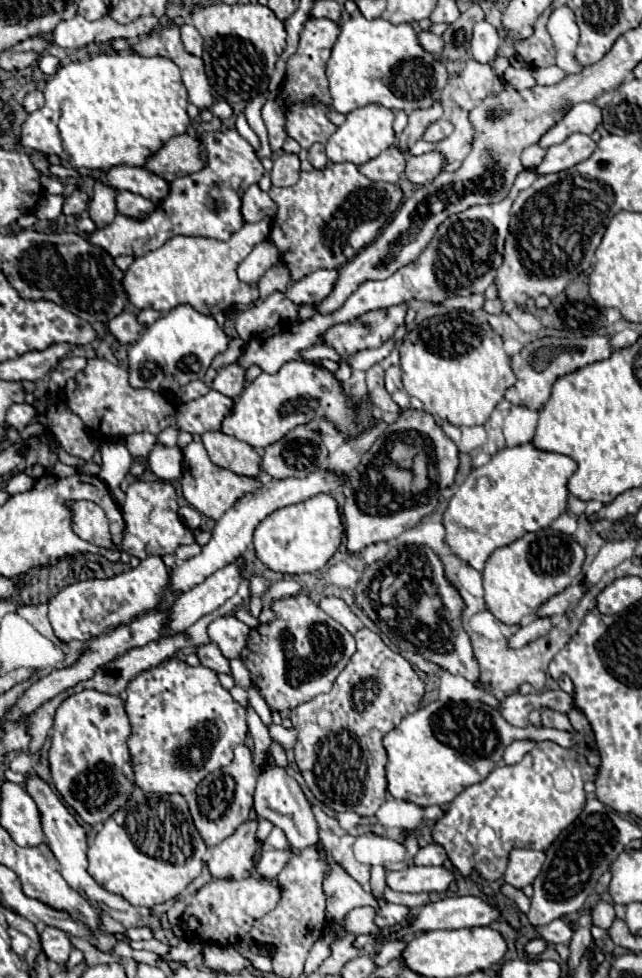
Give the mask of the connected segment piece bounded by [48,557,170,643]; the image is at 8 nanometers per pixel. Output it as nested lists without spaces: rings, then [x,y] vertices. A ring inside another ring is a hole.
[[[146,557],[136,569],[130,569],[112,579],[92,579],[68,585],[54,599],[50,599],[48,617],[56,637],[62,643],[70,643],[72,639],[86,643],[102,635],[108,627],[122,627],[126,623],[132,623],[134,617],[152,611],[154,607],[164,603],[168,591],[170,567],[166,567],[162,557]]]

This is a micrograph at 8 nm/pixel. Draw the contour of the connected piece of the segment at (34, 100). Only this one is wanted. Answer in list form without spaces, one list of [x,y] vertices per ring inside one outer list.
[[[32,91],[32,93],[28,93],[26,97],[24,97],[24,109],[28,111],[28,113],[32,113],[32,111],[36,111],[36,109],[40,109],[42,105],[44,105],[44,95],[42,95],[42,91]]]

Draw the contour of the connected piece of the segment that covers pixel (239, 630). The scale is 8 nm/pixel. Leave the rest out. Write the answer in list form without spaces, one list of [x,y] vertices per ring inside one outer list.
[[[234,615],[218,617],[208,627],[208,637],[212,643],[216,643],[226,659],[234,659],[240,655],[240,649],[246,643],[250,627],[238,621]]]

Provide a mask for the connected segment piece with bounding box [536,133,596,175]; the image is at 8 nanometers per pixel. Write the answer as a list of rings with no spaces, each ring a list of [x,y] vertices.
[[[574,133],[570,135],[564,143],[560,145],[552,145],[546,151],[544,161],[536,167],[538,173],[558,173],[564,169],[570,169],[582,161],[586,161],[592,153],[594,153],[596,143],[582,133]]]

